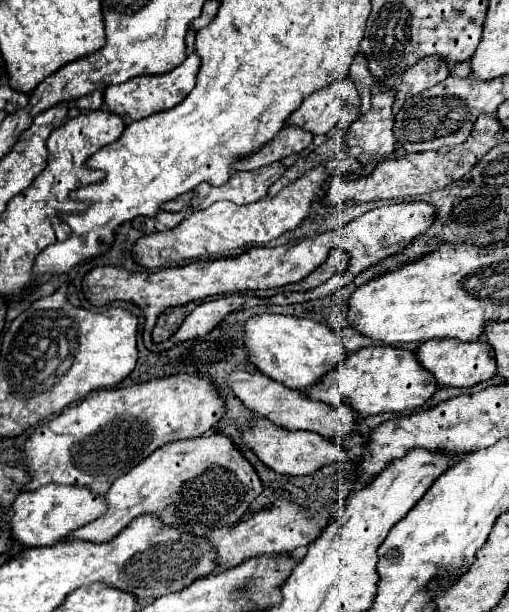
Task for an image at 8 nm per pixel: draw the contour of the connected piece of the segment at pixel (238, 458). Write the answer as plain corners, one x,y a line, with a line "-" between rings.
210,431
196,439
166,443
160,451
144,459
144,463
138,463
132,471
116,479
106,495
108,511
82,529
76,529
74,537
96,543
110,541
142,513
156,513
164,523
204,537
214,531
214,525
220,529
238,523
262,489
258,473
232,439

